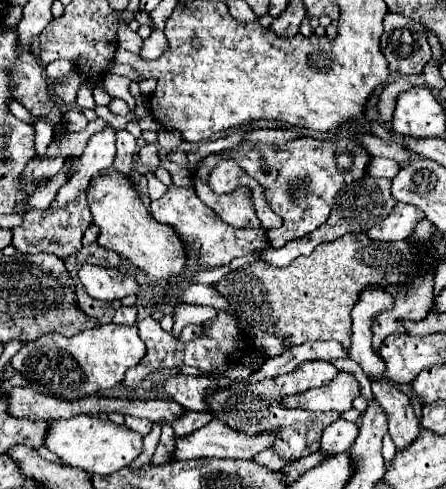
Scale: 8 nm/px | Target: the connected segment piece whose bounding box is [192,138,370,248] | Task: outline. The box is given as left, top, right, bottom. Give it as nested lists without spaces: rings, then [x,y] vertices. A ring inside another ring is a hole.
[[[298,138],[282,146],[270,146],[270,144],[252,144],[252,142],[242,142],[238,148],[226,150],[226,152],[216,152],[206,156],[194,170],[192,182],[198,198],[206,202],[210,208],[216,210],[216,200],[218,196],[208,188],[208,172],[216,166],[216,162],[222,156],[234,158],[244,172],[248,172],[252,178],[256,178],[264,188],[266,188],[266,198],[272,206],[272,210],[284,220],[280,228],[268,230],[266,235],[272,248],[282,248],[286,242],[302,238],[304,234],[316,230],[322,222],[326,222],[330,208],[334,204],[334,198],[338,196],[340,188],[346,184],[360,180],[364,177],[366,166],[370,162],[370,154],[356,142],[348,138],[336,138],[336,140],[316,140],[316,138]],[[336,150],[348,150],[352,152],[354,166],[348,172],[340,172],[334,164],[334,152]],[[262,156],[266,158],[268,172],[262,170]]]

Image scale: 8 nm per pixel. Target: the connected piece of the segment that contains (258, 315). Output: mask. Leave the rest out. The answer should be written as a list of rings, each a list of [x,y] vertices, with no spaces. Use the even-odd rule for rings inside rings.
[[[346,234],[332,242],[320,244],[310,256],[298,256],[286,268],[276,268],[264,260],[256,260],[248,266],[228,272],[218,284],[216,290],[228,300],[230,308],[248,322],[252,330],[262,330],[276,338],[290,336],[292,346],[300,346],[302,342],[310,340],[336,340],[344,348],[350,348],[350,326],[352,326],[352,308],[358,302],[360,292],[370,286],[378,284],[386,288],[390,284],[406,284],[408,278],[416,272],[414,264],[420,260],[420,252],[412,244],[402,242],[374,242],[366,234]]]

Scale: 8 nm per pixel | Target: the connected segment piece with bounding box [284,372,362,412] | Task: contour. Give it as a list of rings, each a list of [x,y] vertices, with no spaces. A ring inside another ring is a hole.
[[[338,372],[338,376],[322,388],[308,390],[304,394],[284,398],[286,408],[306,408],[306,410],[338,410],[346,412],[352,408],[352,400],[360,396],[360,382],[350,372]]]

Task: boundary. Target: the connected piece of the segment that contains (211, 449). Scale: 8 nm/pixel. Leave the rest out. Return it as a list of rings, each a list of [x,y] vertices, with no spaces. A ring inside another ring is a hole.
[[[212,418],[204,428],[176,438],[174,460],[192,458],[252,458],[258,452],[270,448],[274,442],[274,432],[262,432],[256,436],[246,436]]]

